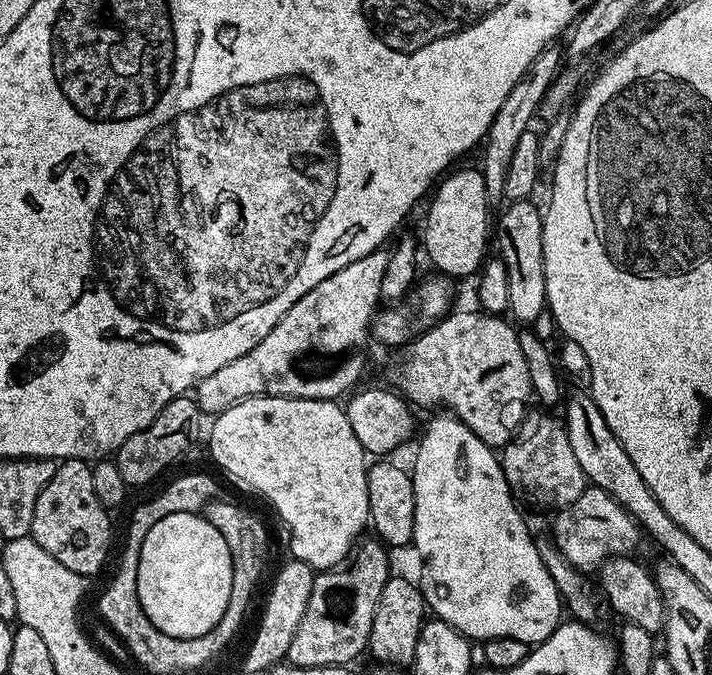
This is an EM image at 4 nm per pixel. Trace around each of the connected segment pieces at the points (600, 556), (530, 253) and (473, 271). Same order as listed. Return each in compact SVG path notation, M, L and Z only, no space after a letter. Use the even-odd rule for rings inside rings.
M588 486L580 498L572 505L559 509L556 520L556 537L554 543L560 553L579 572L595 573L601 564L611 556L626 556L635 553L640 544L642 529L625 508L606 490Z
M531 199L511 201L511 203L507 205L509 208L506 209L505 212L502 213L500 216L500 229L498 229L497 232L495 229L494 232L495 239L496 236L498 239L500 239L500 252L498 252L498 259L504 263L504 265L506 266L506 270L508 271L508 273L506 274L506 278L509 279L510 285L510 306L508 307L508 312L510 313L511 319L515 321L517 325L524 324L520 326L532 326L532 323L534 323L540 315L545 315L546 305L548 302L548 299L546 298L546 270L544 269L544 255L542 254L542 230L544 229L544 218L542 215L541 205L538 206L532 203L533 201Z
M476 166L459 168L445 175L435 185L427 201L428 217L424 220L424 240L422 236L423 255L424 252L428 255L428 260L436 267L433 269L437 273L449 278L475 277L489 255L488 207L490 207L490 201L486 194L484 174Z

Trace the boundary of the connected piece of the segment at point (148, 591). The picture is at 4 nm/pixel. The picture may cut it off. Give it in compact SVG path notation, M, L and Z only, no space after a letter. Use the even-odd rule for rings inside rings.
M166 514L162 522L150 526L138 558L138 598L146 618L170 634L170 638L198 638L226 614L230 602L232 563L226 538L210 526L207 515Z

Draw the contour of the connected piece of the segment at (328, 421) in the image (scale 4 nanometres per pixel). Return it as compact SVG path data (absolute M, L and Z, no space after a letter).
M251 396L227 410L219 413L212 424L212 433L208 436L208 448L212 451L212 460L226 472L232 479L242 482L252 488L260 496L265 496L272 503L272 508L284 519L288 527L288 544L292 547L290 552L293 560L307 560L315 570L331 570L347 561L351 551L358 541L365 535L364 527L369 527L368 519L368 464L364 447L354 435L350 426L350 418L343 407L339 408L336 400L311 400L310 398L294 398L293 396Z

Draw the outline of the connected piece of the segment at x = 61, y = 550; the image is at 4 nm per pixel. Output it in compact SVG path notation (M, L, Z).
M66 460L57 463L54 478L46 482L46 490L34 502L34 522L31 537L46 554L58 558L66 570L91 578L104 564L112 544L112 520L109 509L98 502L94 494L94 478L89 461Z

